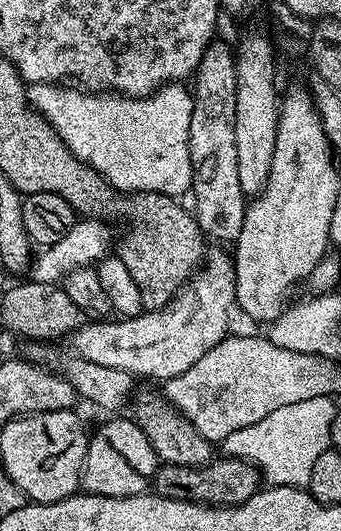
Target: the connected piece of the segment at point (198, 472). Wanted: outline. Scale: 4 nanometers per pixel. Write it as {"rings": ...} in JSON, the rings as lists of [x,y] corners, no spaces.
{"rings":[[[228,457],[214,458],[213,462],[202,467],[184,467],[166,463],[158,466],[157,474],[153,476],[151,483],[156,494],[168,499],[182,499],[215,507],[234,507],[246,503],[263,487],[260,469],[253,463]]]}

